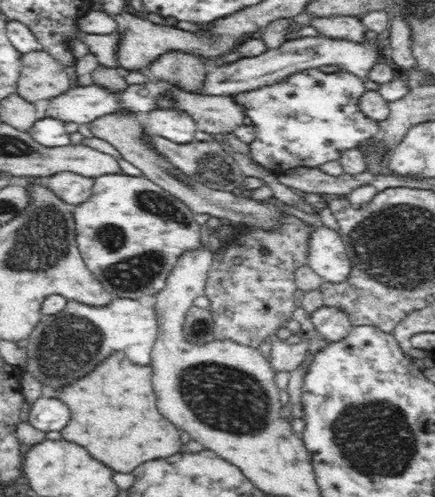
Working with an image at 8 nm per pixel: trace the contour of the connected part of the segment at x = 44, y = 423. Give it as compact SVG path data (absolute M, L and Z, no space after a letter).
M41 396L30 405L28 422L45 433L61 431L69 423L69 407L59 399Z

